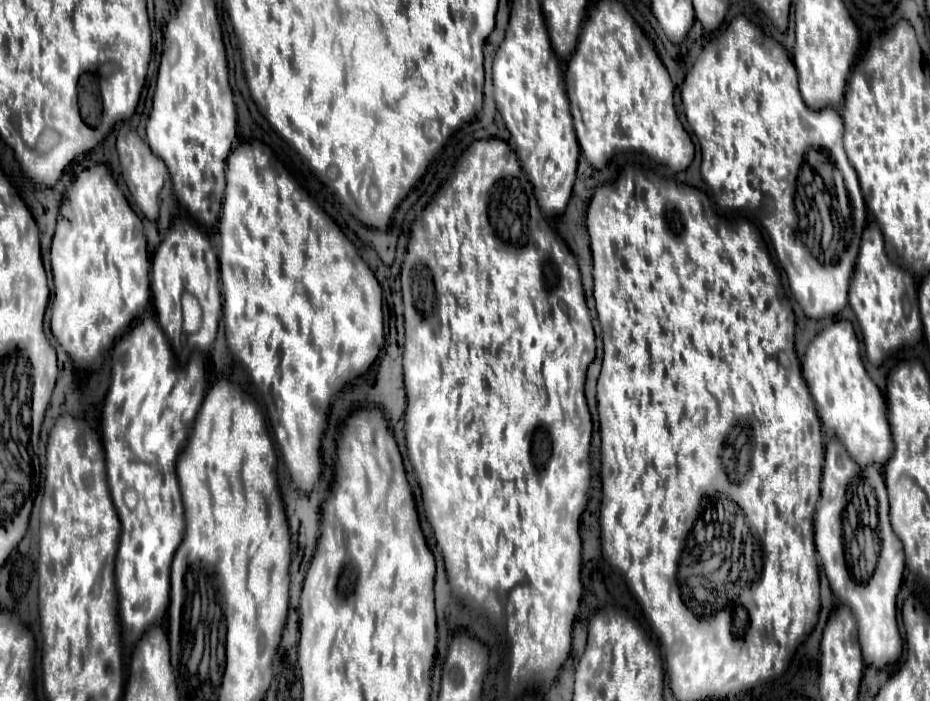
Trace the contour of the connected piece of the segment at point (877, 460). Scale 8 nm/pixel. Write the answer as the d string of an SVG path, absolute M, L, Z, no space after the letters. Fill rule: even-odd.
M848 320L832 322L808 344L802 358L802 376L816 402L824 428L844 444L860 468L878 466L882 470L894 450L886 400L862 364L858 340Z

